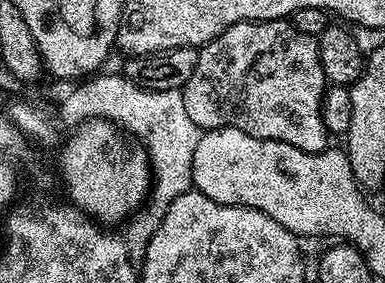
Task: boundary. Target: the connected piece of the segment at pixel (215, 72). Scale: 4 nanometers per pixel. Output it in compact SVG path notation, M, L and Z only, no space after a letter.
M289 19L284 20L245 20L236 26L228 26L224 34L220 34L212 42L203 44L198 49L196 58L196 70L192 70L192 78L180 89L184 98L184 110L188 110L188 118L196 122L199 130L209 130L212 128L235 128L244 130L244 134L252 134L252 138L264 138L265 140L279 140L288 142L288 146L296 146L305 152L315 154L326 151L328 141L326 141L326 120L322 117L322 95L328 89L328 81L324 74L324 66L320 66L320 50L317 39L301 32Z

